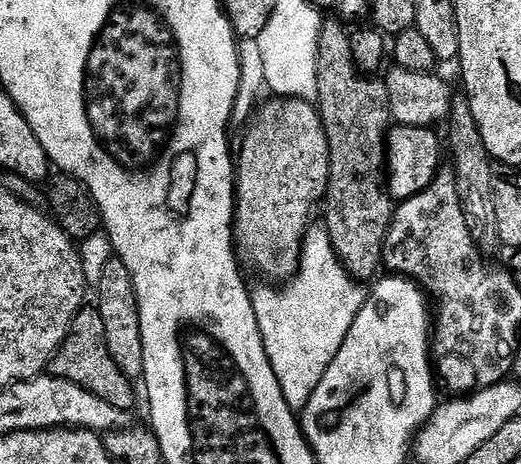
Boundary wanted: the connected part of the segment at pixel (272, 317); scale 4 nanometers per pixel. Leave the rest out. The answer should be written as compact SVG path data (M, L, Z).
M313 228L301 247L299 273L284 285L287 287L276 290L273 286L261 286L252 291L265 351L283 388L283 396L295 412L304 411L310 405L313 389L325 373L330 373L333 360L366 303L366 291L356 285L360 286L343 265L334 239L333 242L329 239L327 231Z

